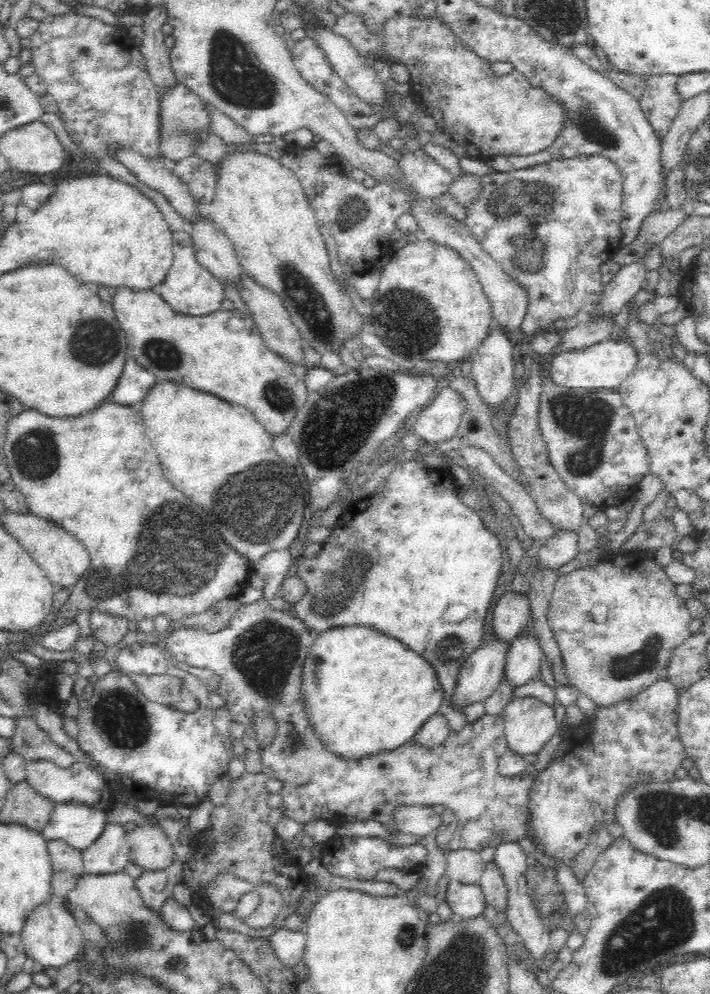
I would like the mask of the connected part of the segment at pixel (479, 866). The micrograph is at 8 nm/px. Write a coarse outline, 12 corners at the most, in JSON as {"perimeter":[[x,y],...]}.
{"perimeter":[[457,849],[446,857],[450,881],[478,883],[486,865],[478,851]]}

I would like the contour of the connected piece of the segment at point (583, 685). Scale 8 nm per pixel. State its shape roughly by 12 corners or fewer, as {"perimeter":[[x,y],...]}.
{"perimeter":[[656,549],[561,574],[546,606],[570,684],[656,682],[692,616]]}

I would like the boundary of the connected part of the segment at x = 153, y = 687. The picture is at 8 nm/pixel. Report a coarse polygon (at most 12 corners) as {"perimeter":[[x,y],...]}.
{"perimeter":[[136,676],[152,702],[187,713],[199,702],[177,678]]}

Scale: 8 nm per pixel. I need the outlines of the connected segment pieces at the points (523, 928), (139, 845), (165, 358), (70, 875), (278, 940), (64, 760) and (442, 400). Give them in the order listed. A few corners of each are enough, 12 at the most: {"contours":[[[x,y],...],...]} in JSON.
{"contours":[[[518,842],[496,846],[506,915],[540,959],[551,938],[532,905],[527,856]],[[159,825],[126,834],[129,861],[160,870],[176,859]],[[151,290],[110,305],[158,380],[255,414],[273,438],[314,370],[236,309],[179,314]],[[48,841],[53,895],[62,899],[84,874],[82,852]],[[281,927],[268,937],[286,966],[303,962],[304,931]],[[30,714],[11,718],[8,752],[26,762],[52,760],[66,768],[76,760]],[[440,388],[413,433],[428,443],[456,435],[466,407],[460,389]]]}

